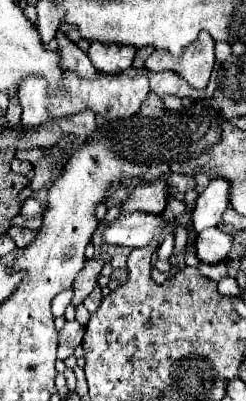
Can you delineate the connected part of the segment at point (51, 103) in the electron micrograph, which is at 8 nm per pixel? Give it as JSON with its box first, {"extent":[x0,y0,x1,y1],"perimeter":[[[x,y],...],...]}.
{"extent":[18,70,148,128],"perimeter":[[[66,70],[62,74],[62,90],[56,94],[48,92],[48,82],[40,74],[32,74],[30,78],[24,78],[18,88],[18,98],[22,104],[22,126],[36,128],[48,120],[68,116],[74,112],[80,112],[84,108],[94,110],[106,120],[116,118],[128,118],[138,112],[142,100],[148,94],[148,78],[136,76],[130,78],[126,74],[98,74],[98,78],[78,78],[72,70]]]}

